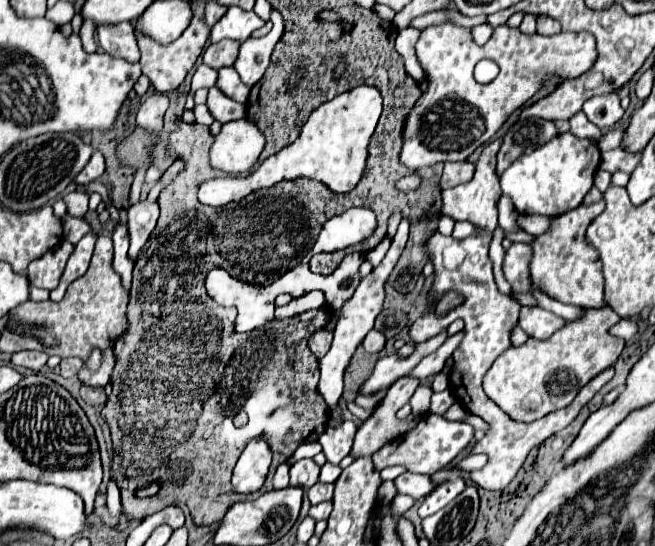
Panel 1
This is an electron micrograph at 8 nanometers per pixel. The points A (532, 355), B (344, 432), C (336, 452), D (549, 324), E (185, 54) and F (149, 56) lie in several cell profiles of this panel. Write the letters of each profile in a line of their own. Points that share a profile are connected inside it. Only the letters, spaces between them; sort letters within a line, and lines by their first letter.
A
B C
D
E F

